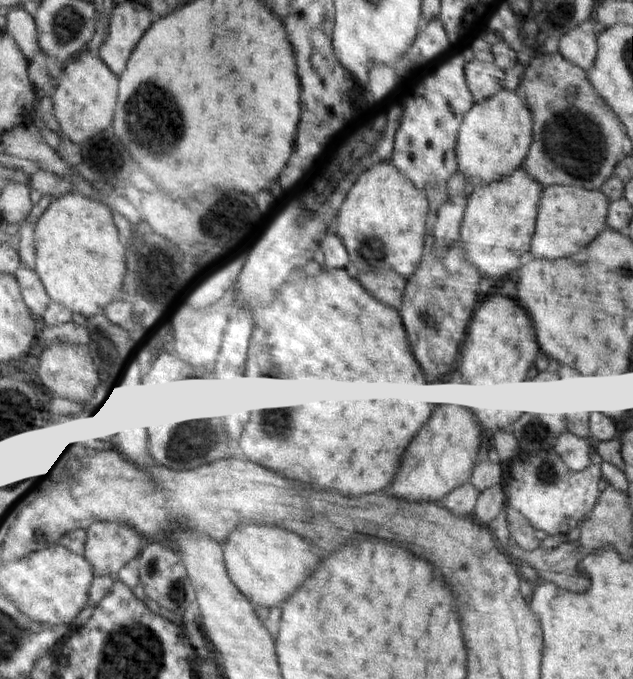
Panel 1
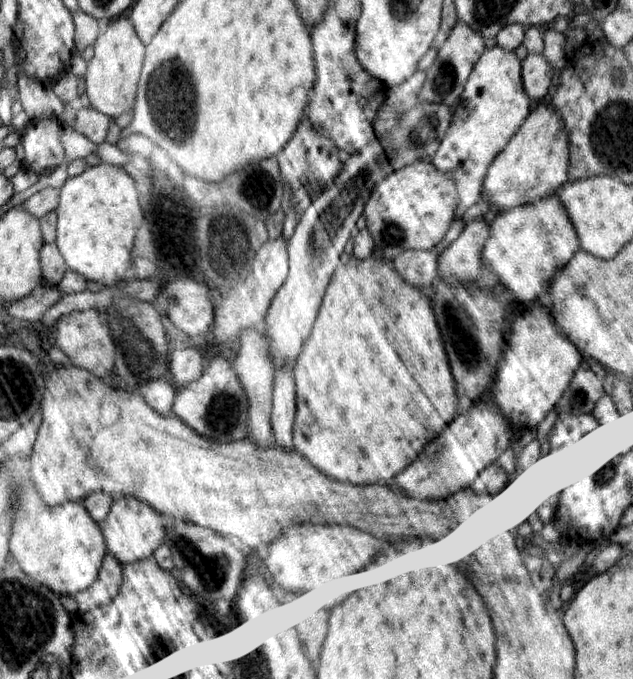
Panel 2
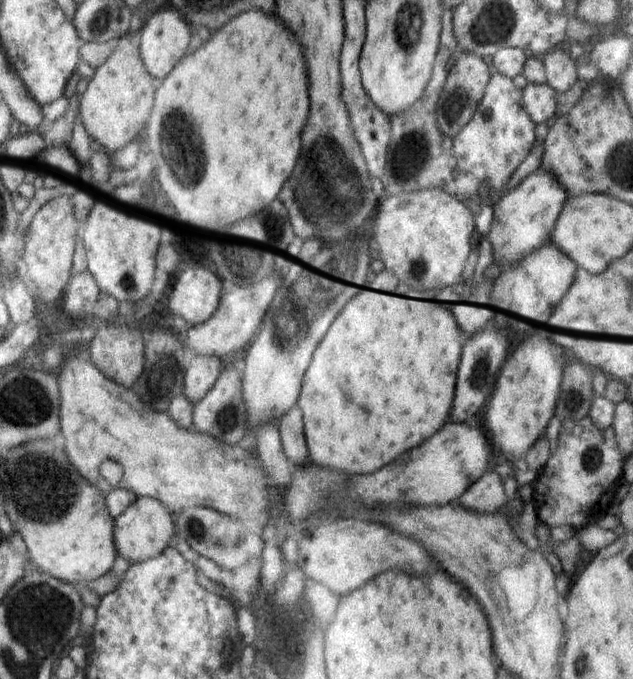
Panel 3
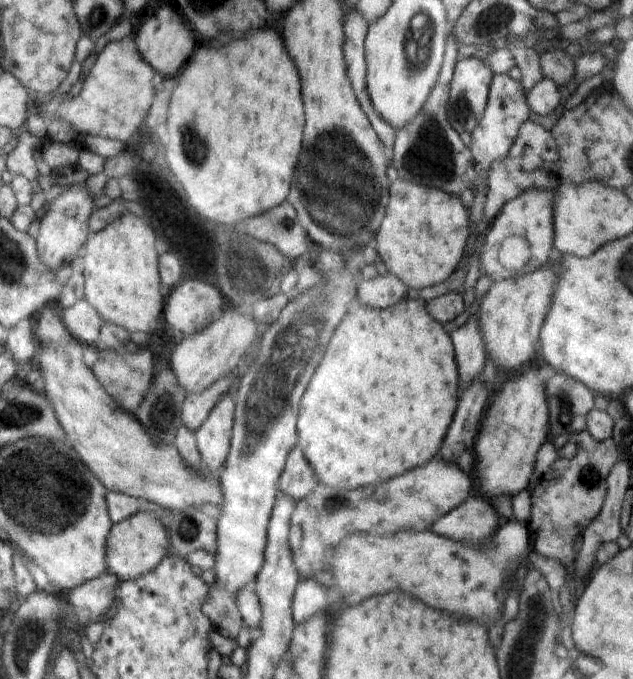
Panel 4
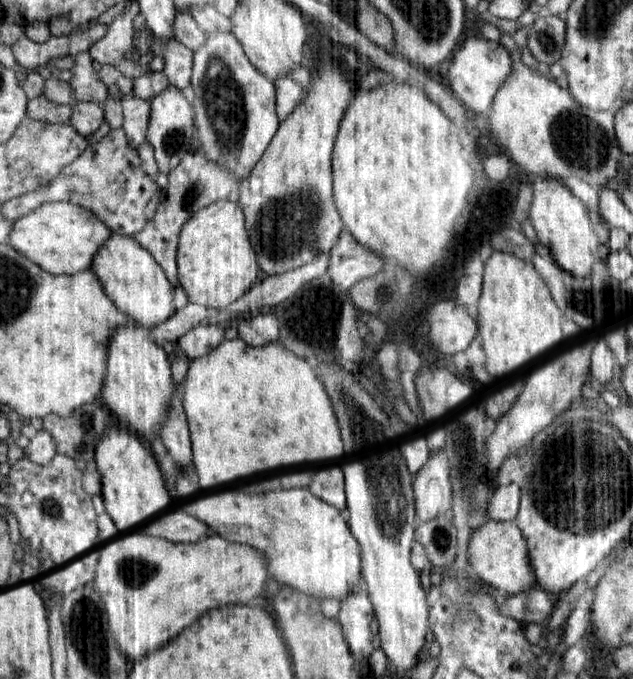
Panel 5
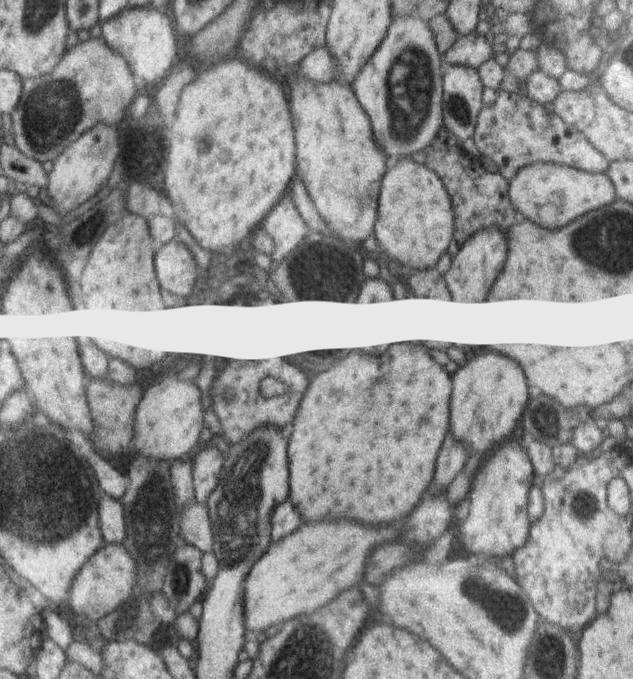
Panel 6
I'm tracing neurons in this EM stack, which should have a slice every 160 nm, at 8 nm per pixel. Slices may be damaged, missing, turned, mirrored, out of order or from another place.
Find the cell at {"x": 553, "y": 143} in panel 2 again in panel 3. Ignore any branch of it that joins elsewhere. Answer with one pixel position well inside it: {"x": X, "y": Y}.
{"x": 525, "y": 219}

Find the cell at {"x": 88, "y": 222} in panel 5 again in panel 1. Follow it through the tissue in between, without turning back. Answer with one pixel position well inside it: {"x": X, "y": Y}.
{"x": 573, "y": 216}

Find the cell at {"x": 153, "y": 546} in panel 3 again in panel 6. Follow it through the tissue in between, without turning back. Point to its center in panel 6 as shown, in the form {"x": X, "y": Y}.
{"x": 108, "y": 581}

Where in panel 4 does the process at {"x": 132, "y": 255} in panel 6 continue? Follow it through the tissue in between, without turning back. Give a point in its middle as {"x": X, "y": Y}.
{"x": 120, "y": 265}

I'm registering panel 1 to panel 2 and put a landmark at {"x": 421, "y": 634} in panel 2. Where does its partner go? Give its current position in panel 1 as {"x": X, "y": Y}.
{"x": 389, "y": 659}

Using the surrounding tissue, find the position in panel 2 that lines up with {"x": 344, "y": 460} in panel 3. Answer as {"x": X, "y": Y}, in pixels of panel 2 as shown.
{"x": 343, "y": 477}

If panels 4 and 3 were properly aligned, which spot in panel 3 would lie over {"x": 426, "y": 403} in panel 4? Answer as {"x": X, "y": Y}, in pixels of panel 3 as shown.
{"x": 428, "y": 393}

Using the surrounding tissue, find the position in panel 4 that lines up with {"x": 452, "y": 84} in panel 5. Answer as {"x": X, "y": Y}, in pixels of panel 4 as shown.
{"x": 187, "y": 62}

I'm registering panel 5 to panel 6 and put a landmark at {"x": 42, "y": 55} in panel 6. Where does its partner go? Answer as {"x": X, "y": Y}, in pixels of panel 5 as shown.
{"x": 589, "y": 86}

